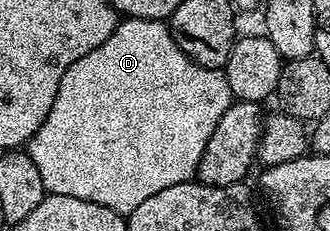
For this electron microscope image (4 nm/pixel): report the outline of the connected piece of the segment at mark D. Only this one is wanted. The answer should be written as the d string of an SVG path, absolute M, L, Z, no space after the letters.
M127 17L120 20L113 35L109 35L109 39L101 43L101 47L93 47L89 55L81 55L81 59L77 59L77 63L73 63L73 67L65 71L57 87L57 99L53 99L53 107L49 107L49 115L45 115L45 123L41 123L39 130L27 142L25 152L33 159L33 163L37 163L37 172L41 174L41 183L47 193L73 195L73 199L101 203L101 207L109 207L109 211L126 215L141 207L141 203L145 203L149 195L157 195L157 191L165 191L165 187L185 183L198 174L205 143L209 143L209 135L213 135L221 115L225 115L232 100L226 72L223 69L210 69L189 59L189 55L185 55L181 47L177 47L166 20L153 17Z

